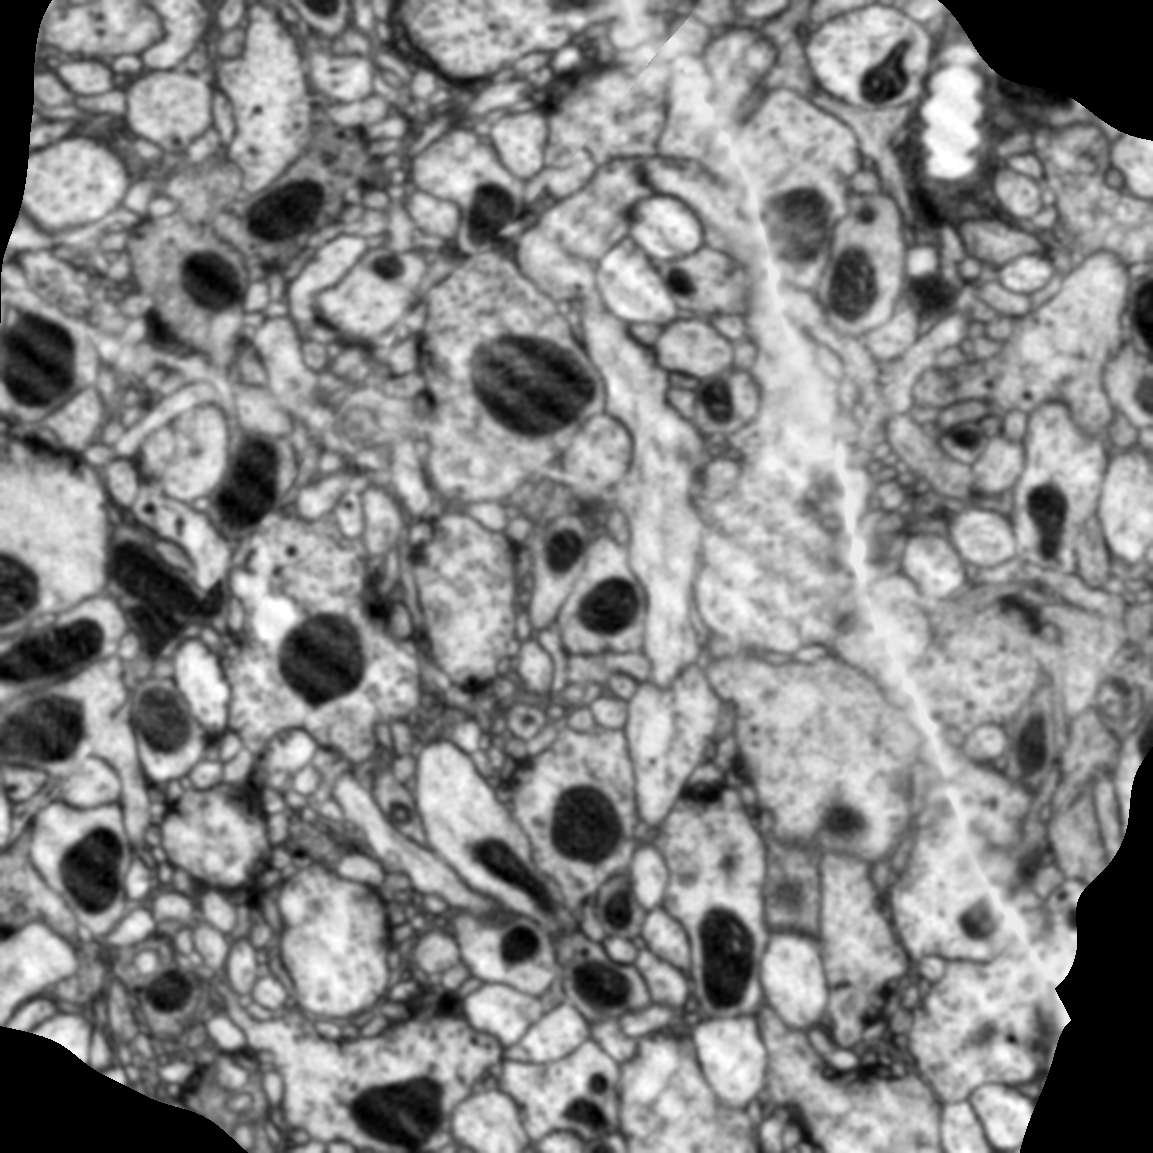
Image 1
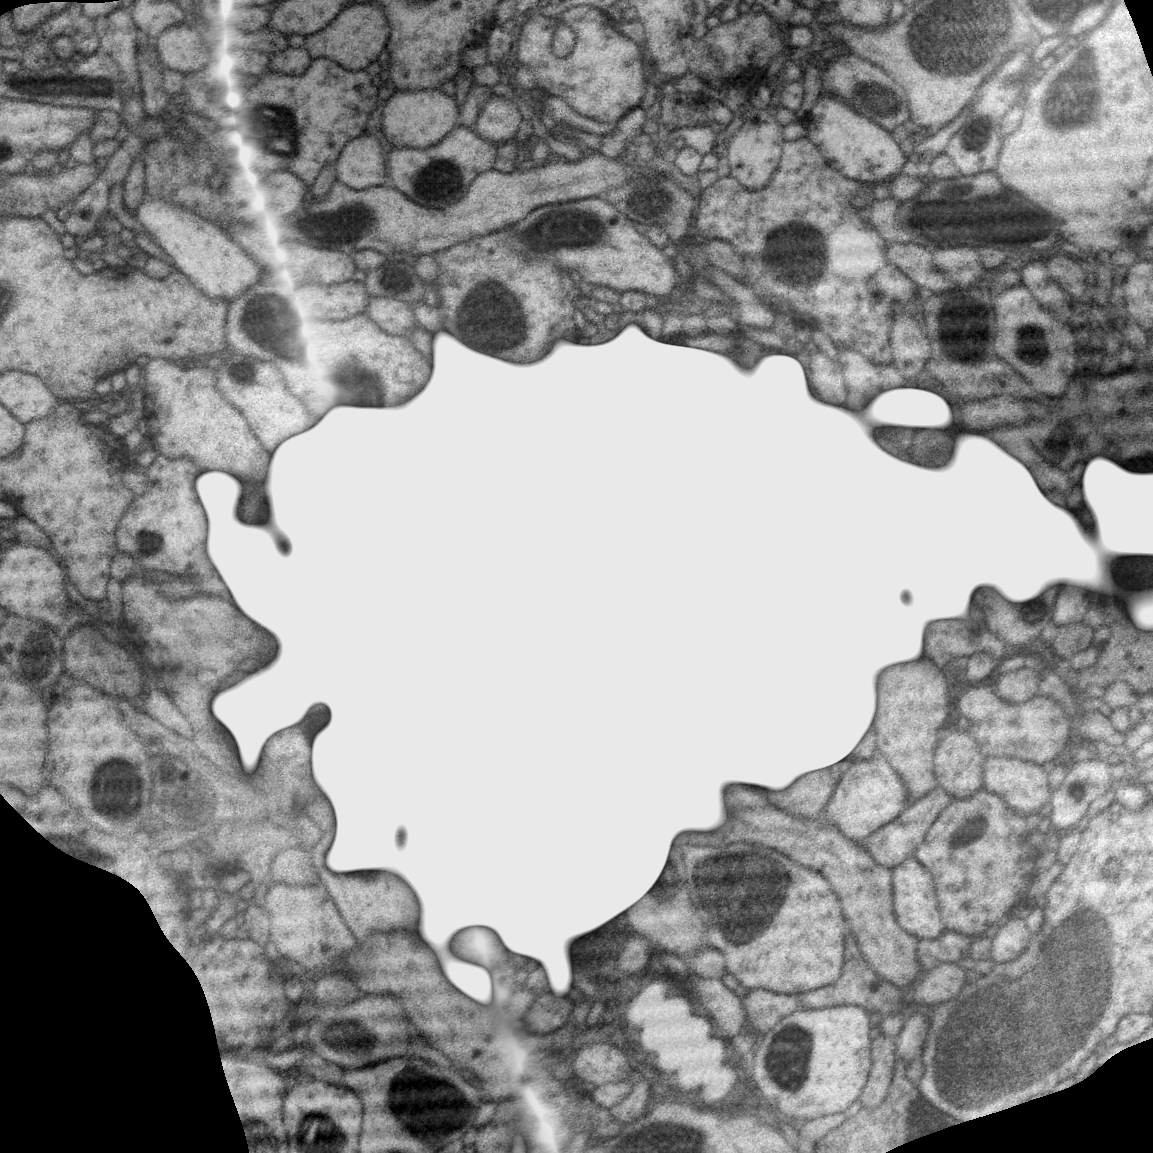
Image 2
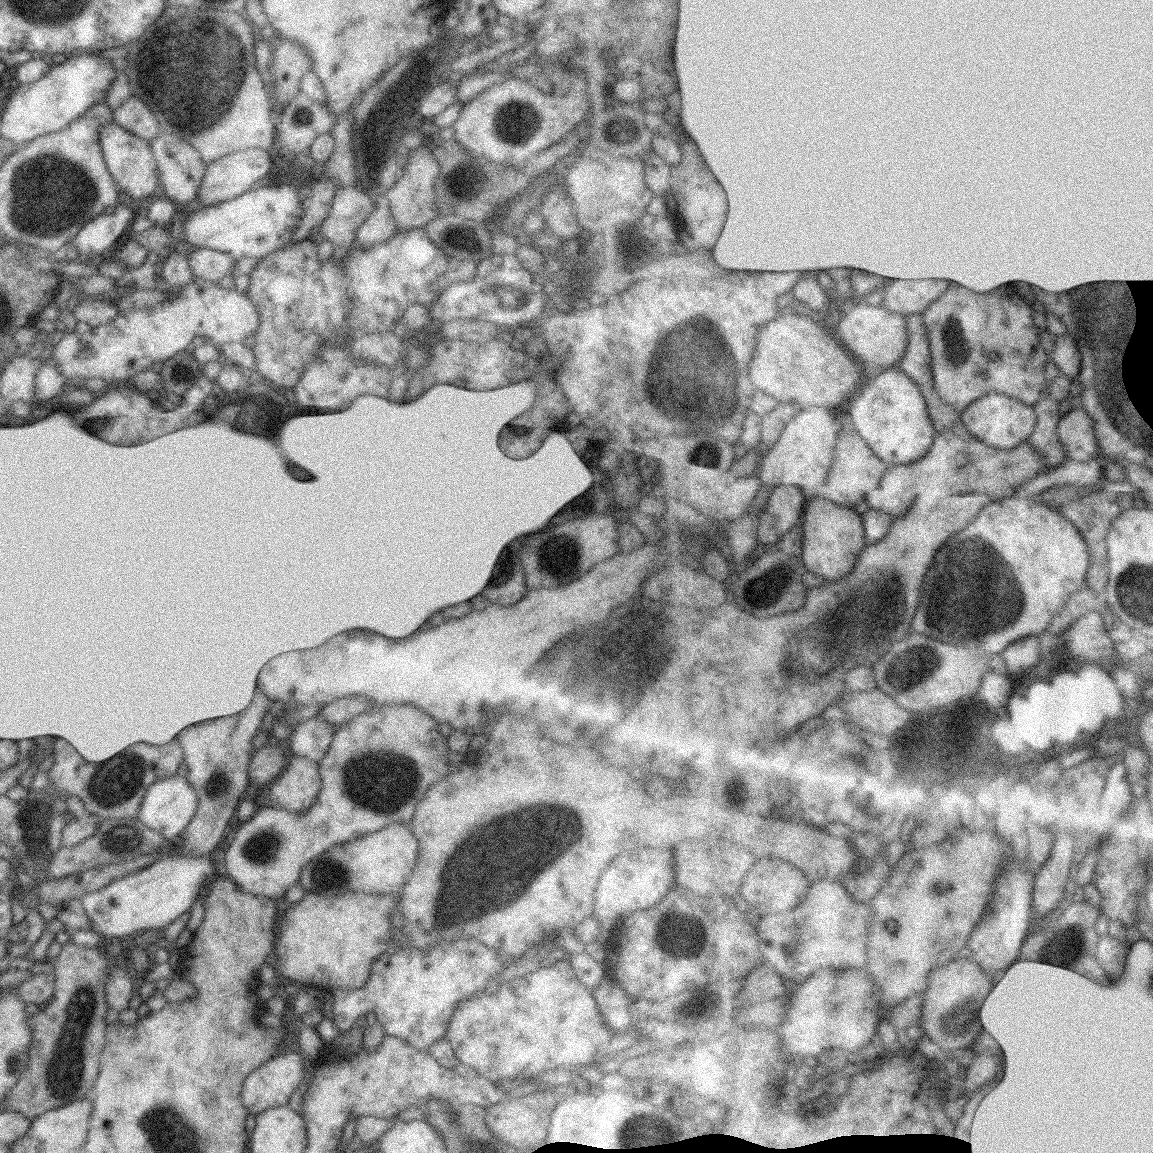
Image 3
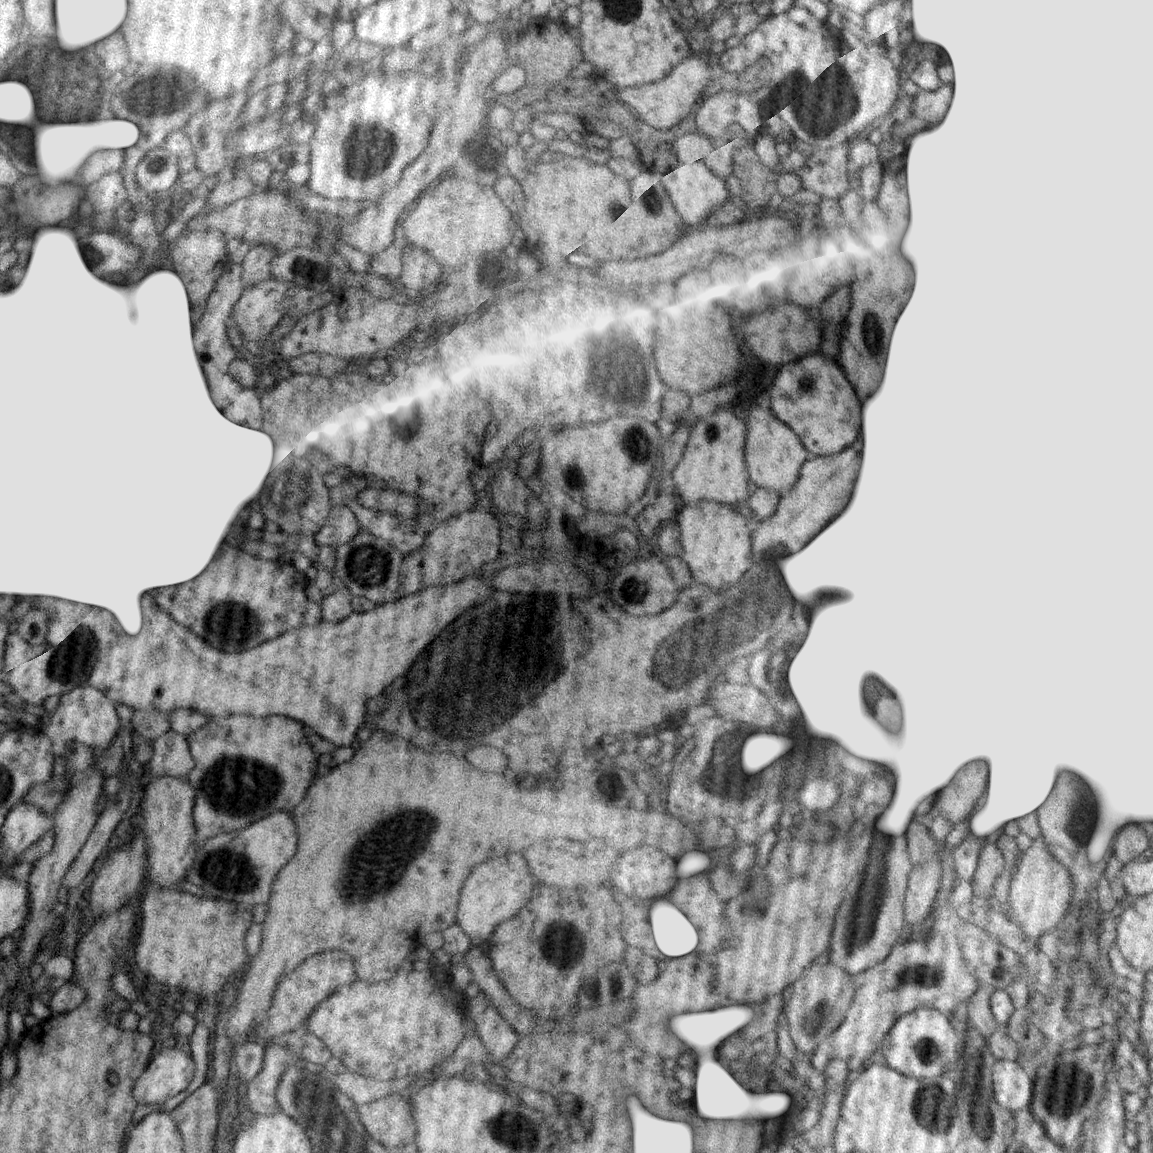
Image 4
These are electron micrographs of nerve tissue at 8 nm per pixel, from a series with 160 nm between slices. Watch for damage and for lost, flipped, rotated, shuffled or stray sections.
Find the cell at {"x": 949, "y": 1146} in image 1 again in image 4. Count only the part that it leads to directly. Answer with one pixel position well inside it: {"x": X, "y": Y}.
{"x": 172, "y": 1071}

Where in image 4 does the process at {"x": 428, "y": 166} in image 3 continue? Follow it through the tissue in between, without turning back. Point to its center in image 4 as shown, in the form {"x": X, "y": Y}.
{"x": 255, "y": 267}

